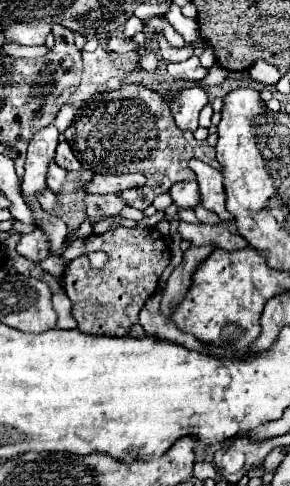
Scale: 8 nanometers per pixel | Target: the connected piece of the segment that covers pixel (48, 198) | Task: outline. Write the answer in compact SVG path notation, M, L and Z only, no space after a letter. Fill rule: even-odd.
M46 187L38 199L40 199L38 203L42 205L42 209L44 209L44 211L48 211L48 213L52 213L52 211L54 211L54 207L56 207L56 195L50 191L50 187Z

